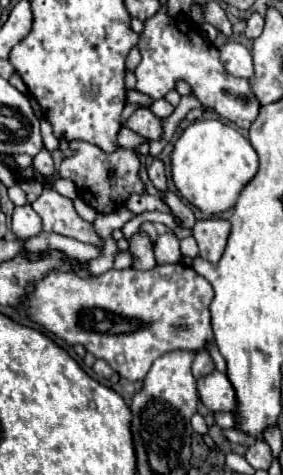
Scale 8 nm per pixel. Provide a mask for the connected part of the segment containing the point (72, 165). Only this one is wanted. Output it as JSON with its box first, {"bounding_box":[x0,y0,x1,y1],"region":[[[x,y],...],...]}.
{"bounding_box":[61,140,145,212],"region":[[[75,140],[69,144],[73,154],[63,160],[61,164],[61,178],[71,178],[77,186],[81,198],[91,204],[97,212],[113,212],[123,206],[123,202],[131,194],[145,192],[143,182],[139,180],[139,156],[133,150],[117,148],[113,154],[105,154],[99,146],[87,144],[83,140]]]}

